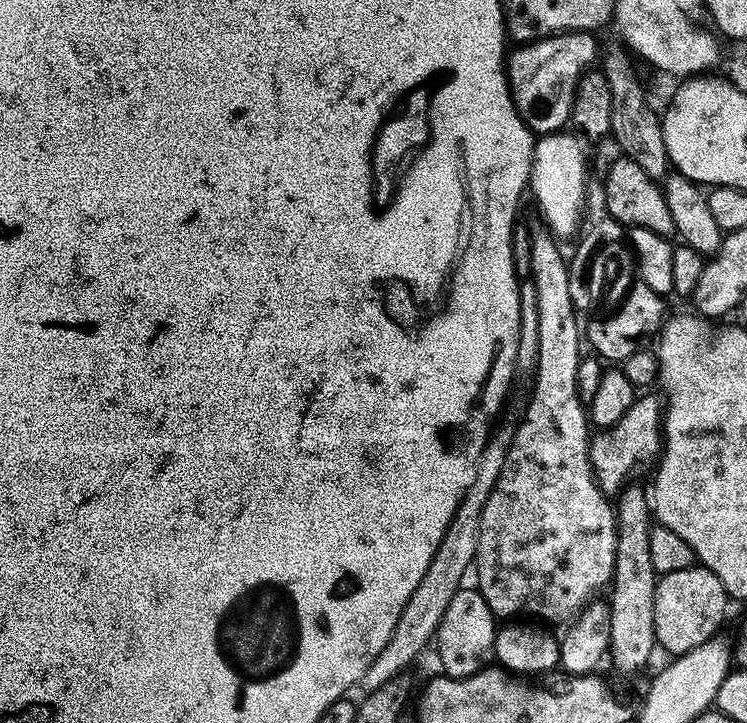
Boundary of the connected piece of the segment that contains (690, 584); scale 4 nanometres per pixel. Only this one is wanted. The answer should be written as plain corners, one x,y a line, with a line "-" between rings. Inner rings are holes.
706,567
674,570
674,574
659,577
654,590
654,634
657,645
672,652
673,657
685,656
719,633
716,631
724,624
728,604
730,597
722,582
718,582
718,574

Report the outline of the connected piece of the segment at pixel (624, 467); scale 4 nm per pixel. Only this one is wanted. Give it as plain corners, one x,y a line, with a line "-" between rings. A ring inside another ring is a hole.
652,394
641,395
630,410
626,410
622,422
614,422
614,426
597,431
591,437
588,461
596,473
596,485
609,498
618,497
629,487
639,464
648,464
651,460
653,463
662,451
662,400
659,395
648,395

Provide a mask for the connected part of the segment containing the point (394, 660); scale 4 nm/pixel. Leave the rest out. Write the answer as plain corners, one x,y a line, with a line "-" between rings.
497,427
489,435
488,444
482,450
480,465
477,466
474,474
474,482
470,482
470,490
466,490
462,502
456,507
456,513
452,515
446,534
430,562
430,570
426,570
426,574
422,574
422,582
418,582
418,590
414,590
414,594
410,594
410,602
406,602
406,610
402,610
402,614
398,618
398,626
394,626
394,634
390,634
390,642
386,642
386,646
382,646
382,654
378,654
378,658
374,658
374,662
370,662
362,681
362,688
364,688
365,693
378,690
380,686
385,686
386,682
390,682
400,672
407,672
413,667
411,664
423,654
424,646
433,643
438,626
442,622
442,614
446,614
446,606
450,606
450,598
454,598
456,591
465,583
464,575
467,572
469,575
476,558
476,543
478,542
482,510
486,506
486,498
490,498
490,494
498,482
498,474
502,474
502,466
506,462
508,447
512,444
513,429
511,427
499,428

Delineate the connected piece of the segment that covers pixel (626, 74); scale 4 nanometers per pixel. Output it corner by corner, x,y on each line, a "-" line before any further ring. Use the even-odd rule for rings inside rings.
623,47
620,48
610,49
608,55
605,58
603,55
602,58
602,71
606,74
606,82
610,82
610,95
614,97
610,136
611,139
616,139
622,155
630,158
630,162
635,162
637,166
642,166
642,170
646,170
652,180
660,182
670,171
666,138
662,138
662,116
659,111
652,109
652,104
636,77
636,68
632,65
633,57

